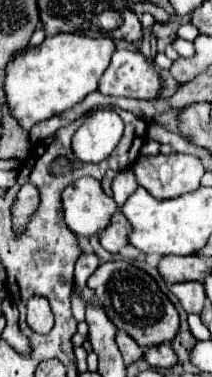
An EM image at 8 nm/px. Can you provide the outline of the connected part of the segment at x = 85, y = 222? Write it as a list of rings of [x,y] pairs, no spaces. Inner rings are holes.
[[[81,177],[63,191],[63,211],[65,223],[75,235],[91,237],[111,223],[119,205],[105,195],[97,179]]]

